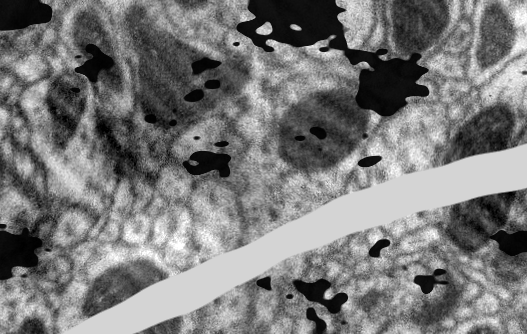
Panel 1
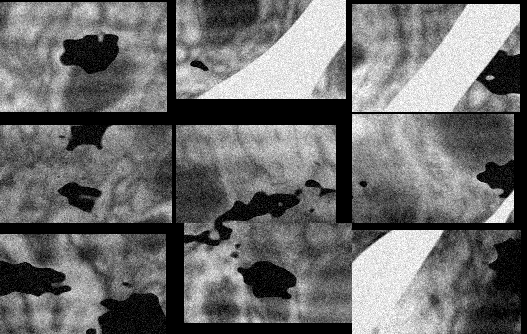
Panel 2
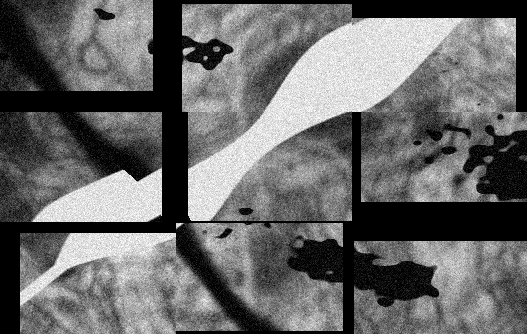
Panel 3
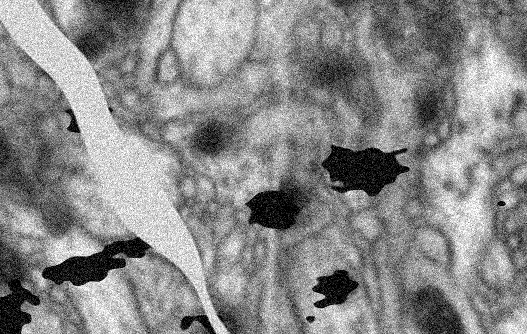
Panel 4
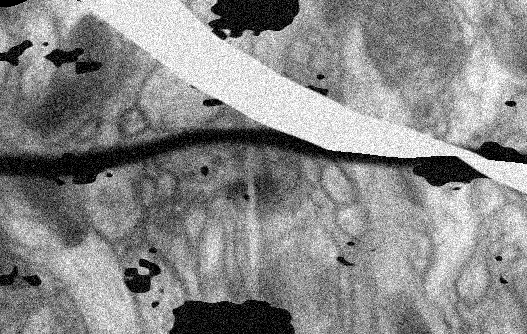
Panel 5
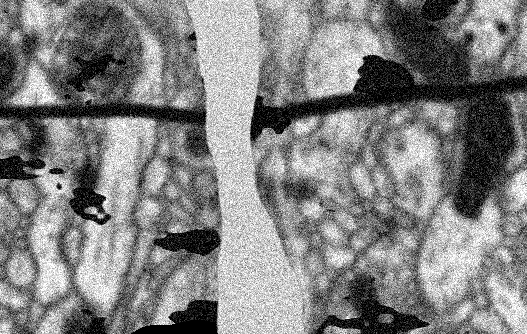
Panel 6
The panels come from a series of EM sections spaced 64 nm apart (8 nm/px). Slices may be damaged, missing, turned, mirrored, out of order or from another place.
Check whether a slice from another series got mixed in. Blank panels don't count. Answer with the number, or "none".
none

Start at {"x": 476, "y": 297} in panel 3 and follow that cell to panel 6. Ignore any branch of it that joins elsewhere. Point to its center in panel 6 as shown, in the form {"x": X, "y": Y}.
{"x": 19, "y": 269}

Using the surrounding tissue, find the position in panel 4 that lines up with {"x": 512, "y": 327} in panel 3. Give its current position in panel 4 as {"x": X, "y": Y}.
{"x": 526, "y": 276}

